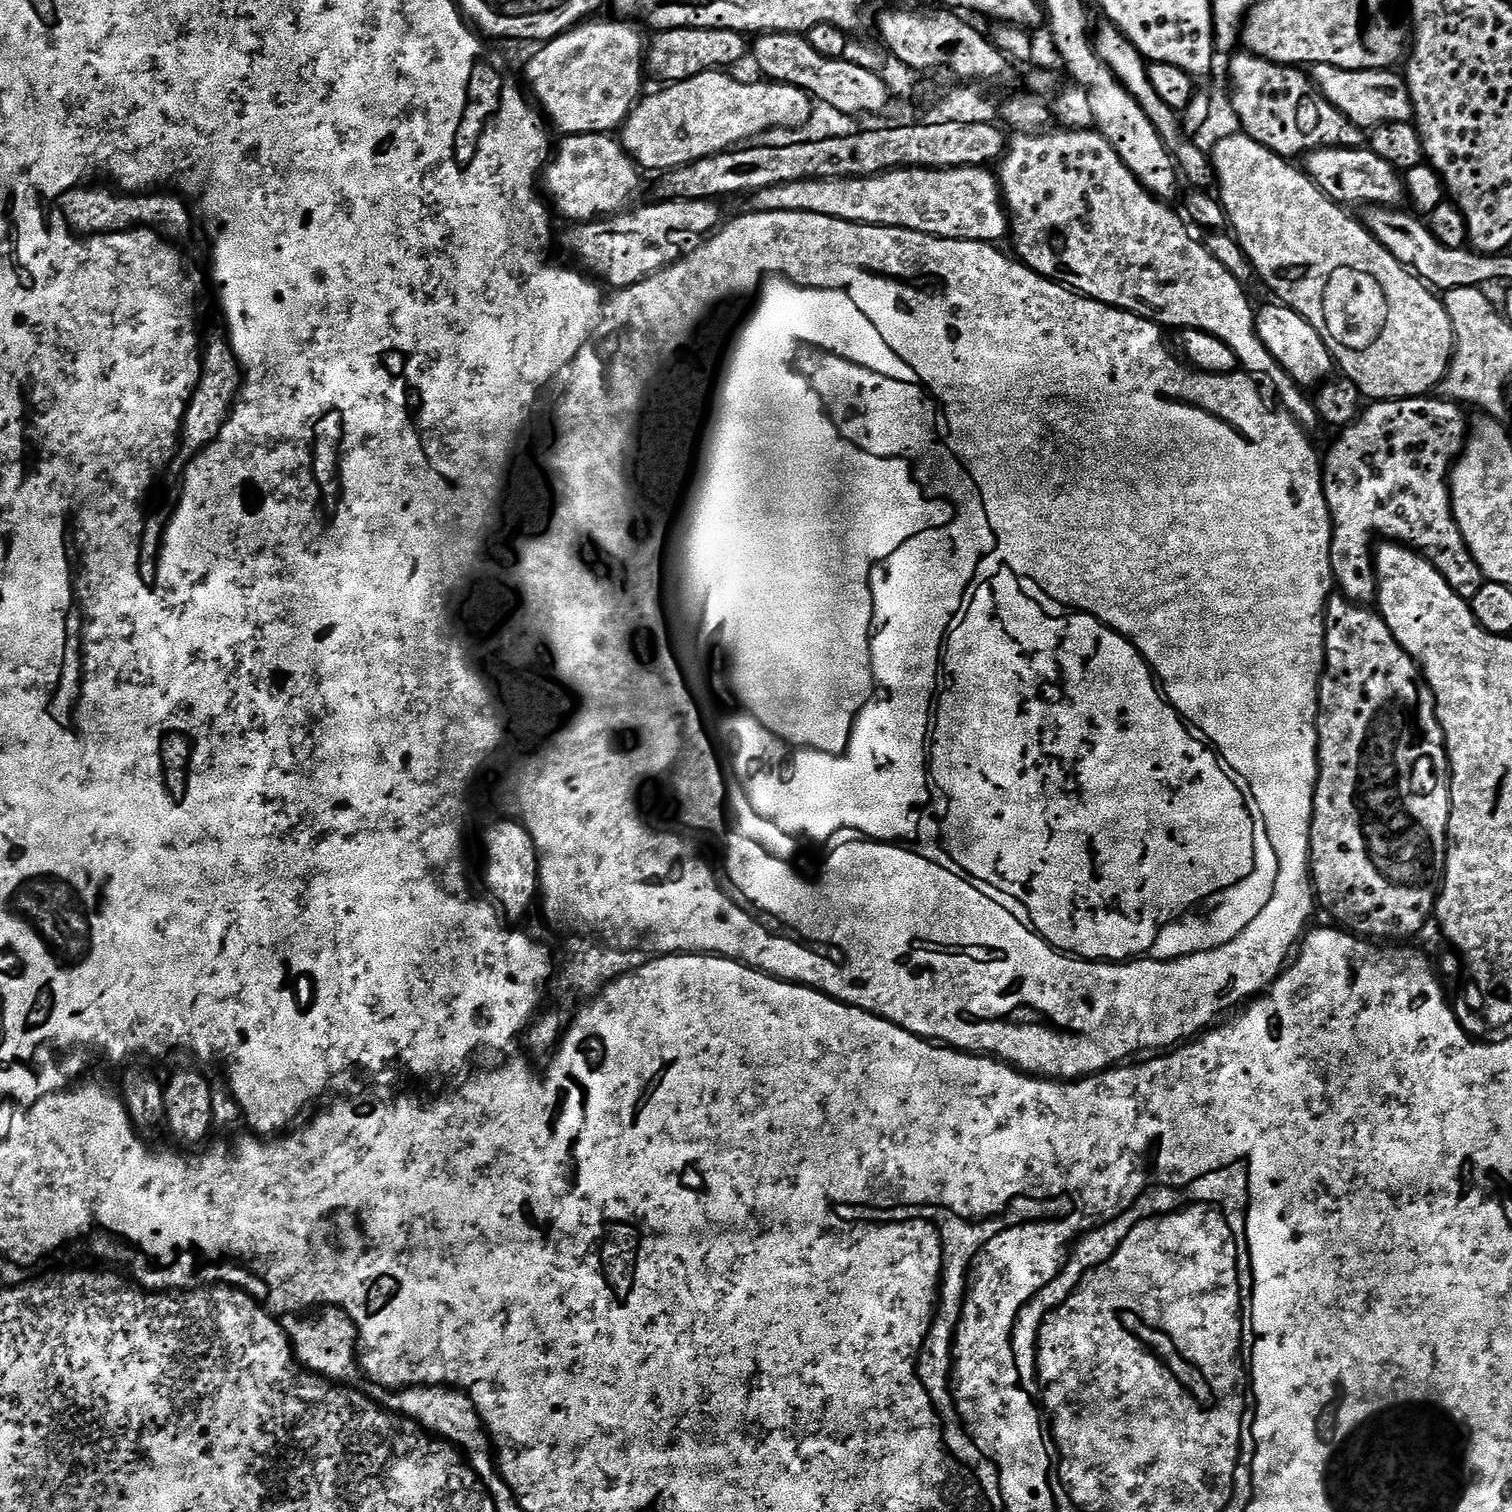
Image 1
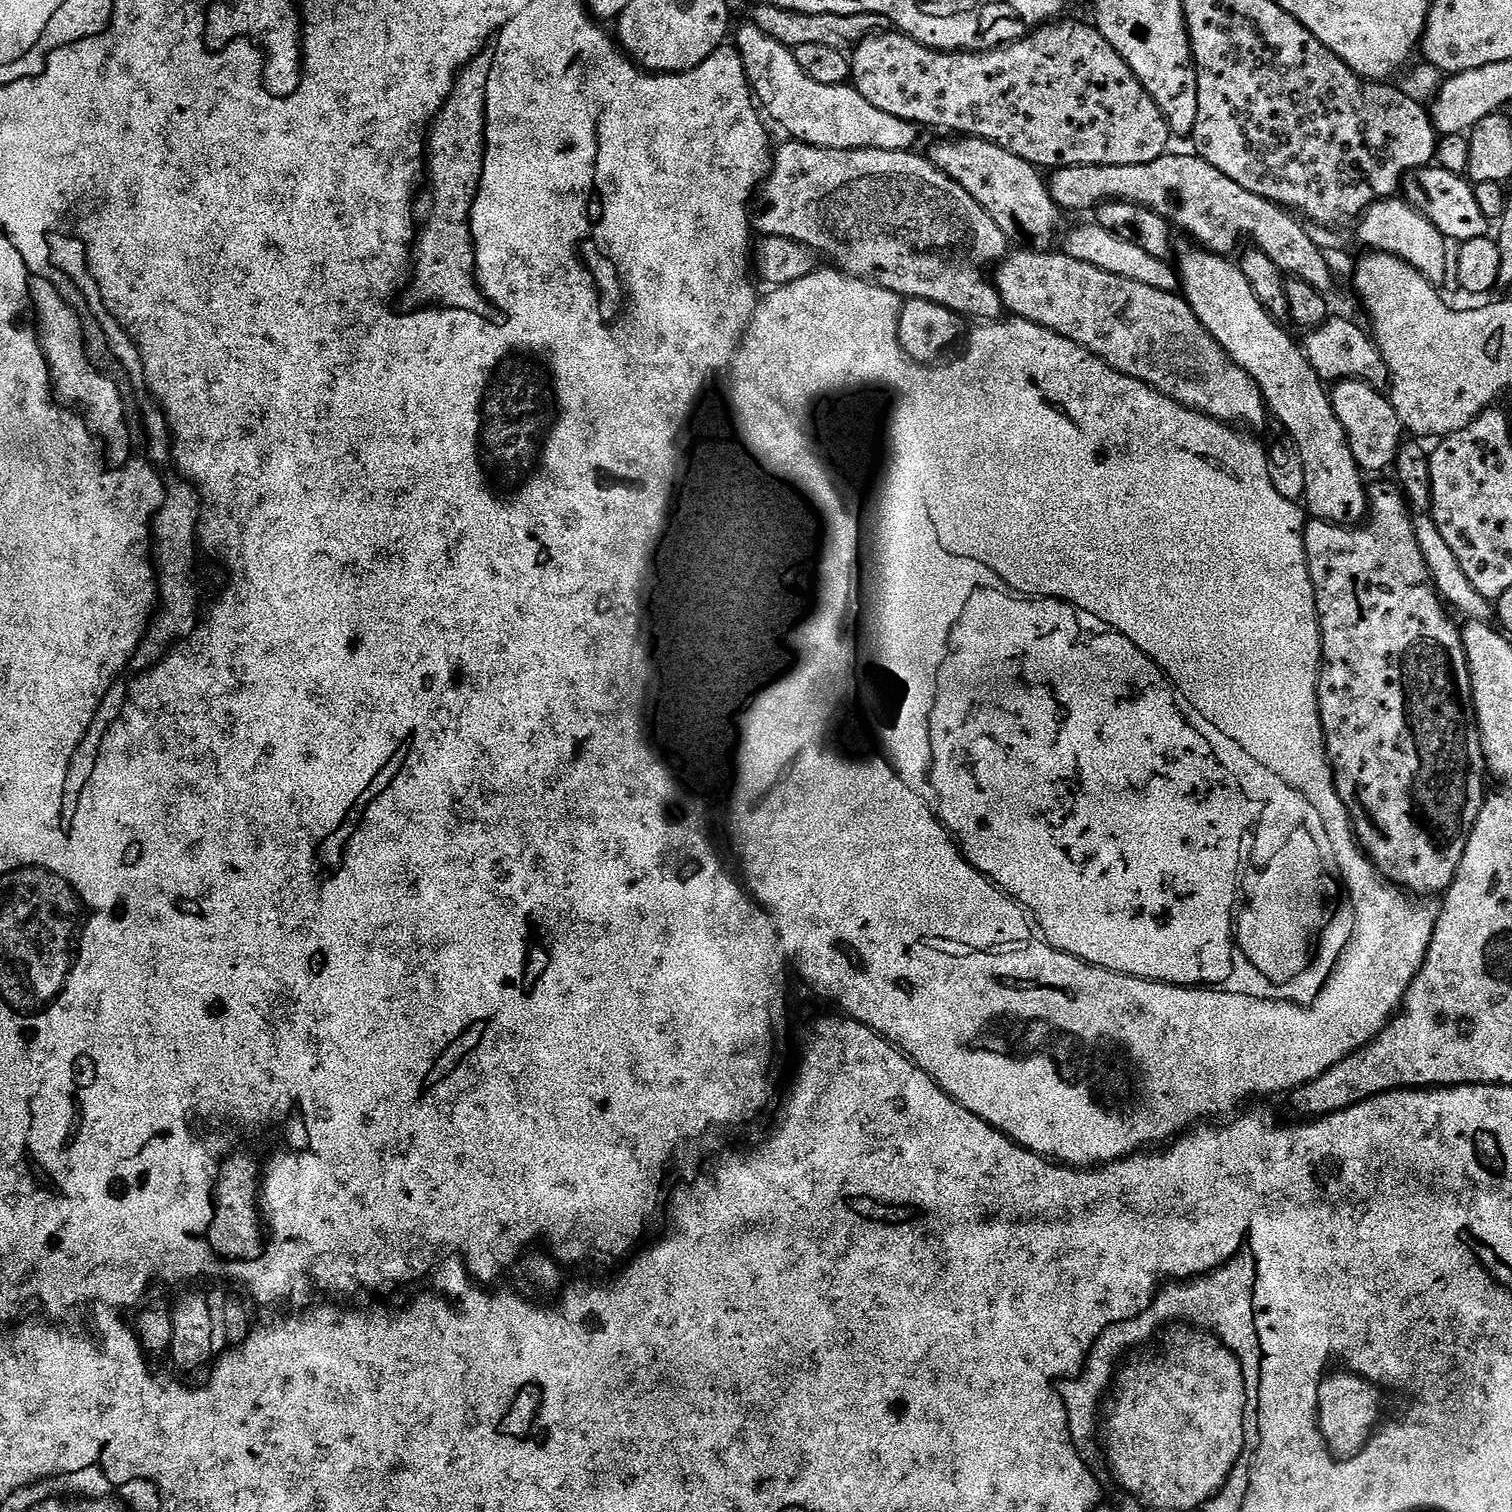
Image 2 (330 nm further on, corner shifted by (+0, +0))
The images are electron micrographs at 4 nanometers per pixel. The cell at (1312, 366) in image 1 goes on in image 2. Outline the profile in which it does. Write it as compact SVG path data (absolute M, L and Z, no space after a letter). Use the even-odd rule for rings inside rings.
M1341 380L1331 389L1330 395L1334 414L1348 432L1356 465L1365 473L1384 472L1387 468L1389 471L1396 463L1396 455L1405 435L1391 399L1363 380Z

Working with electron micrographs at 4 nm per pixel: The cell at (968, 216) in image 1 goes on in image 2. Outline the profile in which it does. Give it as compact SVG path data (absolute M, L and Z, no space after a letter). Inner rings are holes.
M1089 222L1070 229L1062 248L1070 258L1098 266L1098 270L1106 270L1106 274L1118 274L1118 278L1130 278L1130 282L1142 282L1142 286L1154 286L1154 290L1181 291L1179 271L1173 265L1171 268L1168 260L1159 260L1154 258L1154 254L1146 254L1146 250L1134 246L1134 242L1126 242L1126 238L1118 238L1118 234L1110 234L1110 230L1098 223Z

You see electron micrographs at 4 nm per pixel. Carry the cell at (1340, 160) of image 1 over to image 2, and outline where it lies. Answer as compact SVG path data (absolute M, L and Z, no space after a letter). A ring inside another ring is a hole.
M1439 166L1415 168L1404 175L1402 196L1427 220L1434 222L1443 236L1466 241L1489 235L1490 221L1478 207L1475 187L1464 176L1450 174L1450 170Z

